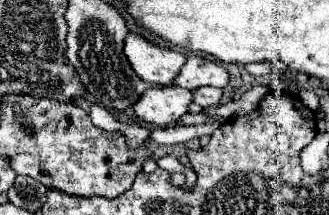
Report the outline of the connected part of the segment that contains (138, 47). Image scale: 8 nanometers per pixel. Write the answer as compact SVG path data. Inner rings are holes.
M128 33L124 41L124 55L134 73L148 85L170 85L186 63L186 55L168 47L160 47L138 33Z

